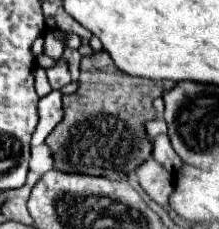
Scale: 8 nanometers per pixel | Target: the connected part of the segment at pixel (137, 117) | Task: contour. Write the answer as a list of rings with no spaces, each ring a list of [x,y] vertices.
[[[81,73],[79,89],[63,97],[63,121],[47,135],[45,143],[53,151],[55,167],[69,173],[89,173],[109,179],[125,179],[139,163],[151,157],[151,141],[145,135],[143,123],[155,117],[153,99],[171,89],[171,81],[147,81],[145,77],[127,77],[127,73]]]

